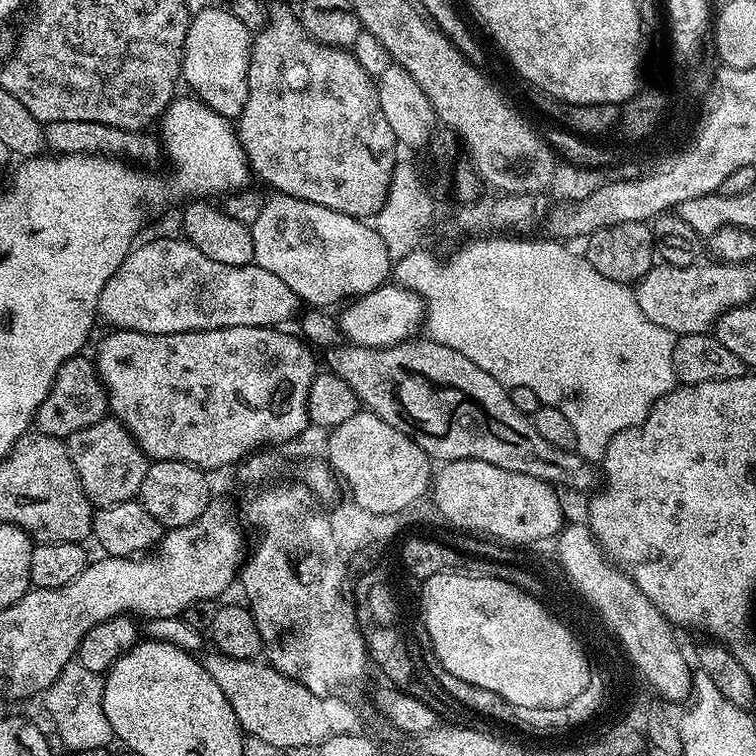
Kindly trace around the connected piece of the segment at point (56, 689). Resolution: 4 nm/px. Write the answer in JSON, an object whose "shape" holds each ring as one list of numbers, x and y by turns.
{"shape":[[75,662,68,664,47,692,43,693,42,700,61,742,73,748,73,753,108,748,113,743,112,727,104,709,104,676,101,673,86,670,86,666]]}

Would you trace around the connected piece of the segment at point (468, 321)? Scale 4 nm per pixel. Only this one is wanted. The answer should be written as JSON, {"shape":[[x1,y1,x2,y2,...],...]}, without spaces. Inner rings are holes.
{"shape":[[494,238,494,246,488,246,488,252,484,252,484,258,472,258,472,294,462,294,460,298,460,304,456,306,426,306,426,332,427,335,438,341,440,344,448,344,454,350,458,350,458,354,466,354,466,358,470,358,470,362,474,362,474,366,482,366,482,370,486,370,486,374,490,374,497,380,498,383,504,385,505,388,513,388,514,386,526,386,530,390,534,390,534,394,538,394,541,405,546,407,554,407,574,426,574,438,576,439,576,449,585,460,589,462,596,462,601,459,606,450,606,446,609,442,615,438,615,436,622,430,627,428,634,428,636,425,641,424,648,416,648,412,656,405,657,400,665,396,666,393,672,391,677,387,678,381,674,374,674,346,676,345,678,336,677,333,666,330,662,326,654,326,654,322,650,322,650,318,646,318,646,314,642,314,642,310,638,306,636,301,636,293,627,284,619,284,614,282,610,278,606,278,606,274,598,274,598,270,594,270,594,266,588,261,587,255,581,254,580,256,576,252,571,252,564,244,559,244,556,240,522,240,526,238,512,238,516,240,504,240,504,238]]}

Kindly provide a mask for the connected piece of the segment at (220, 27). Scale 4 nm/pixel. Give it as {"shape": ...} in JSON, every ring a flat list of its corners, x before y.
{"shape":[[227,7,203,8,188,21,182,65,183,83,188,83,199,100,220,116,238,118,246,106,253,39,253,33]]}

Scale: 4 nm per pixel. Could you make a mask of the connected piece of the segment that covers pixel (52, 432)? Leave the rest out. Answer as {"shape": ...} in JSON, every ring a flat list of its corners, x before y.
{"shape":[[87,355,71,356,58,370,52,395,48,397,34,420,39,431,45,436,67,438,86,426,94,426,94,422,105,419,109,415,108,392,100,380,95,363,87,360]]}

